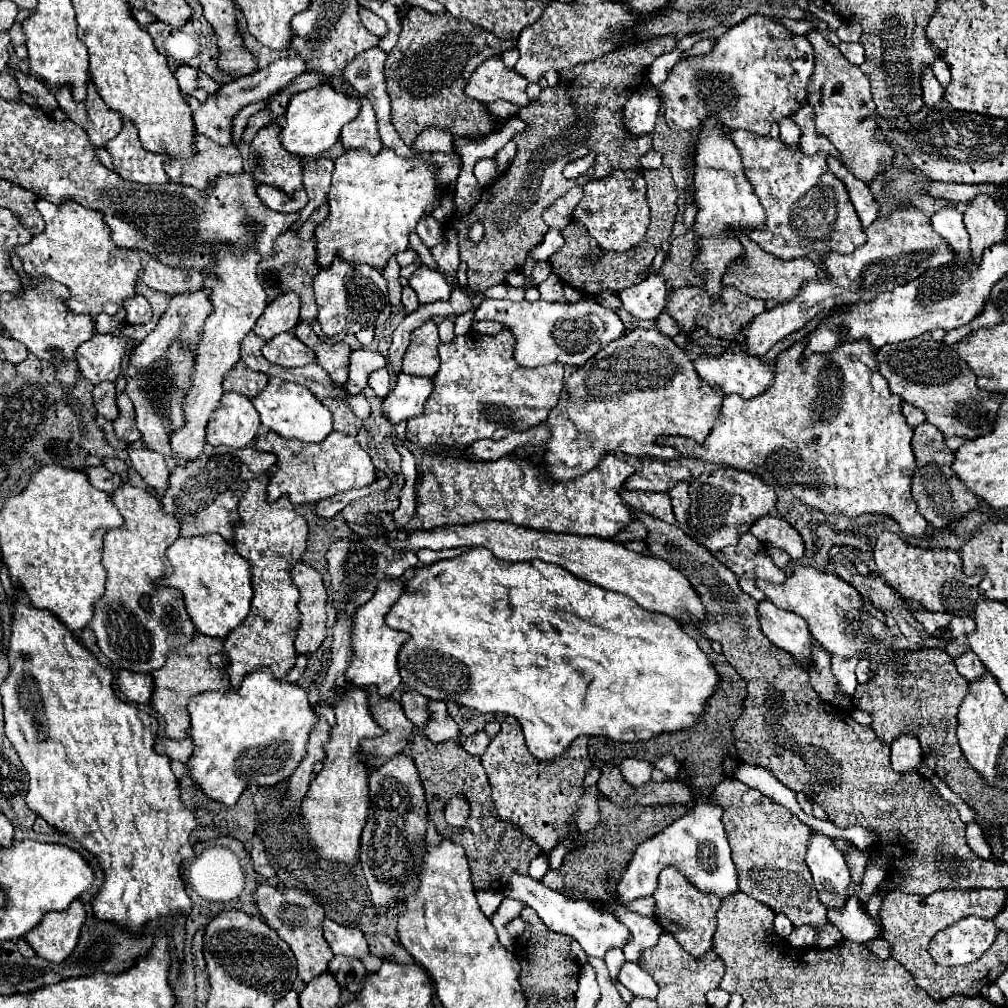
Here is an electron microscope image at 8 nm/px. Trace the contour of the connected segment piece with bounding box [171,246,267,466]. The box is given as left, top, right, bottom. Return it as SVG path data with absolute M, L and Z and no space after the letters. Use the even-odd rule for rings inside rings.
M223 246L217 252L217 268L215 274L217 278L205 276L205 286L211 288L211 302L213 302L213 312L207 316L203 332L201 332L201 342L195 346L197 352L197 366L193 372L193 382L191 388L185 396L185 420L187 424L177 432L171 434L171 448L177 454L177 464L183 466L189 460L195 460L203 452L205 444L205 426L209 422L209 416L217 410L223 390L221 384L225 380L225 374L239 362L239 346L241 340L247 336L247 332L253 330L257 318L263 314L267 306L267 294L257 282L255 268L259 264L259 254L247 252L243 256L231 254L227 246Z

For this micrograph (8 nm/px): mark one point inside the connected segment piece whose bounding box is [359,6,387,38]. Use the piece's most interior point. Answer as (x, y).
(370, 19)

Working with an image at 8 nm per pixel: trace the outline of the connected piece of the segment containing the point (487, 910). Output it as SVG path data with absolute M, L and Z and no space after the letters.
M477 892L477 902L481 906L481 912L489 918L491 914L495 914L495 910L499 908L503 900L501 892Z

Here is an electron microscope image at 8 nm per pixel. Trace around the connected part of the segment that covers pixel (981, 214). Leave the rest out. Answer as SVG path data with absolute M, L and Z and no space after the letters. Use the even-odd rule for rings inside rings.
M989 196L973 198L965 208L965 228L971 236L973 262L979 264L983 250L1007 242L1007 214Z

